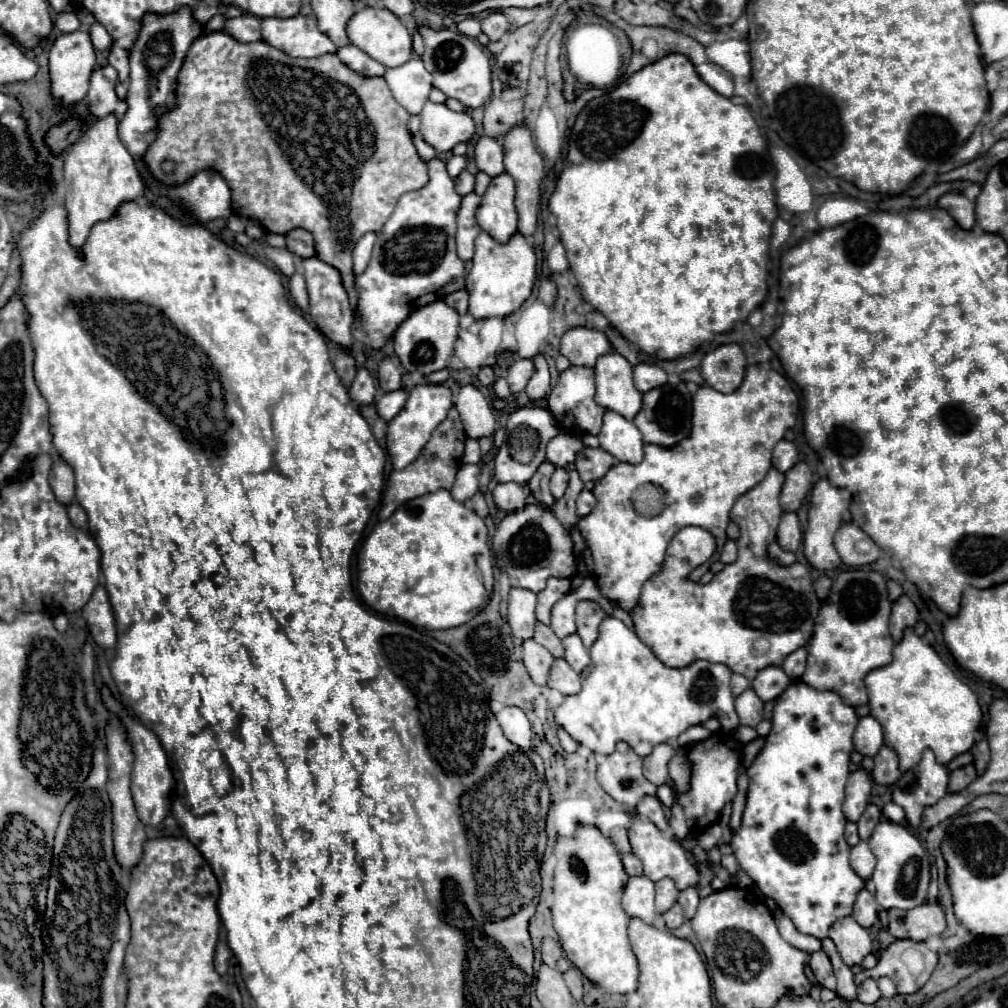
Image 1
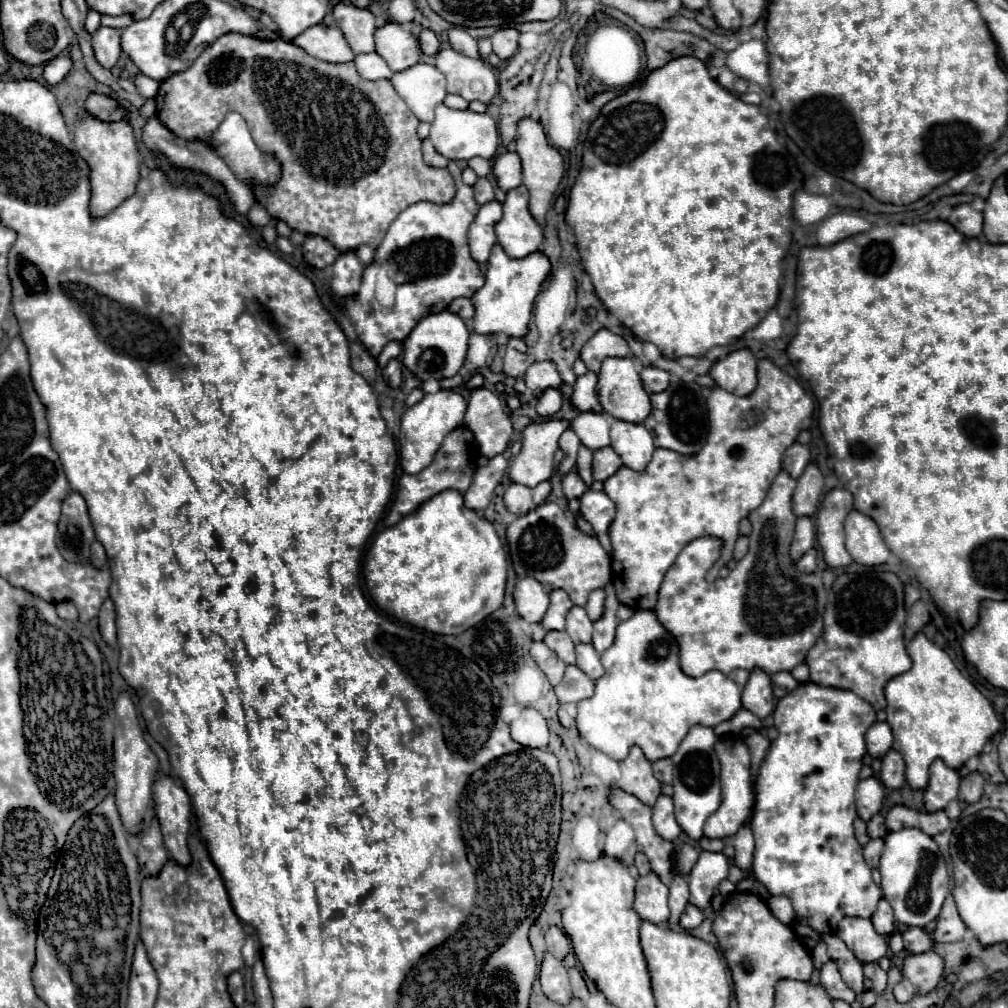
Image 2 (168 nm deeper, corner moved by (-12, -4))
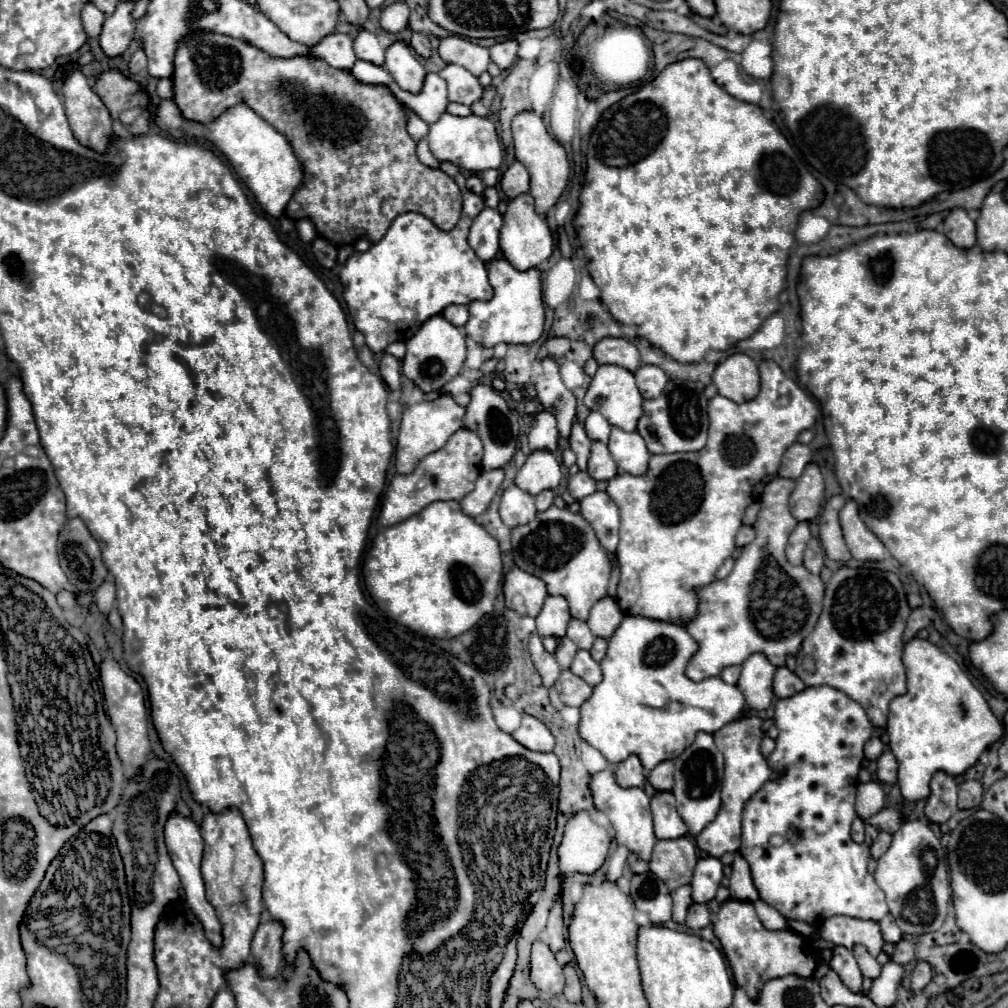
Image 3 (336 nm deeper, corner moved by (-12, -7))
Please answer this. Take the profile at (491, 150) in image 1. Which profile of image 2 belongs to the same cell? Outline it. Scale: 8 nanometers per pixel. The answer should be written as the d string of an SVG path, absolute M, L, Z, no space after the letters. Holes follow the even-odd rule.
M506 151L494 159L492 173L496 177L496 183L500 189L510 191L522 183L522 167L520 157L512 151Z

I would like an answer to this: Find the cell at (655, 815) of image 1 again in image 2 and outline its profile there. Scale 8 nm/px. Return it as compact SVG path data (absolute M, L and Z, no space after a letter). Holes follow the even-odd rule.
M660 795L656 805L652 807L654 813L652 813L652 823L656 827L656 831L668 839L668 841L676 841L680 839L682 835L682 829L680 825L676 823L674 819L674 805L672 805L672 799L668 795Z

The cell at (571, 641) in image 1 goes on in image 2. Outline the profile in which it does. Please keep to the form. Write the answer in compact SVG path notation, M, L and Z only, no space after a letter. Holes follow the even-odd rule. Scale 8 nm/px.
M576 645L576 665L590 677L590 679L598 679L604 675L604 667L600 663L600 653L596 653L596 649L592 649L592 645Z

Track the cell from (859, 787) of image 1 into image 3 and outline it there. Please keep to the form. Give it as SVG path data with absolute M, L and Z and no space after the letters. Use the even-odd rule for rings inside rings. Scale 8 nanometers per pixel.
M864 782L858 784L856 790L856 814L866 820L870 816L874 816L876 812L880 812L884 808L884 792L880 782Z

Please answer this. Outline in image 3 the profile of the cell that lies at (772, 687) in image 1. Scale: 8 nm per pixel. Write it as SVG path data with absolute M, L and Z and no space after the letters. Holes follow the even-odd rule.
M780 666L776 668L776 676L774 676L774 694L778 698L790 698L794 696L796 692L804 690L804 682L792 672L788 670L786 666Z

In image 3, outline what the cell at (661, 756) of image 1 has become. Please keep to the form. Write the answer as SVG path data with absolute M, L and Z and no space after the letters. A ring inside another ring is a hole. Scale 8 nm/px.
M666 760L660 762L650 774L648 774L648 782L656 788L656 790L670 790L674 786L674 762Z

